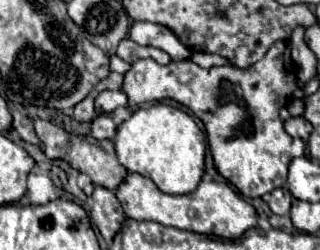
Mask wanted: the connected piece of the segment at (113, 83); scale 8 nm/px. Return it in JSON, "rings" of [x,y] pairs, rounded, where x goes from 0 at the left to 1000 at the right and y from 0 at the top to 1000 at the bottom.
{"rings":[[[344,288],[338,312],[313,320],[313,336],[300,336],[300,352],[294,352],[288,376],[306,376],[306,368],[319,368],[319,360],[375,360],[375,344],[381,344],[381,296]]]}

